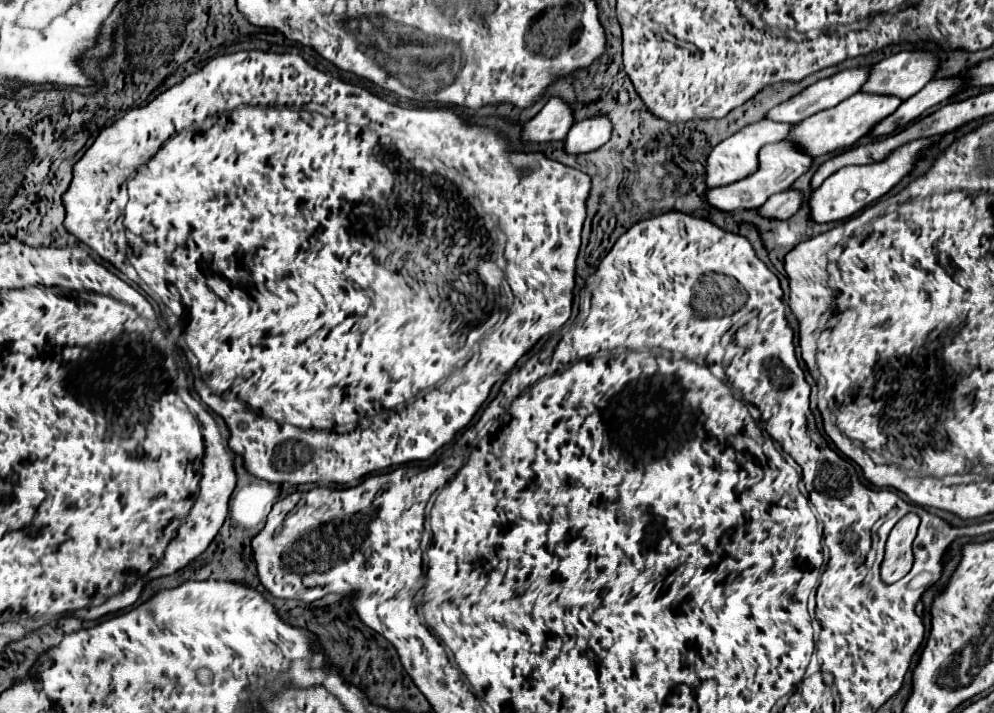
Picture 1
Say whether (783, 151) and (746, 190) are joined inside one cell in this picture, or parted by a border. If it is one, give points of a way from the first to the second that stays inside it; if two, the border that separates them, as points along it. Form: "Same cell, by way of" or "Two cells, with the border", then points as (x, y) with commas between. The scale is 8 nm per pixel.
Same cell, by way of (767, 175)

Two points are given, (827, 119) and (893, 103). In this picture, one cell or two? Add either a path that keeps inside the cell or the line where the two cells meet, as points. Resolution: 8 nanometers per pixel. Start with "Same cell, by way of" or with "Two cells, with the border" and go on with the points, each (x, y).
Same cell, by way of (825, 125), (878, 112)

